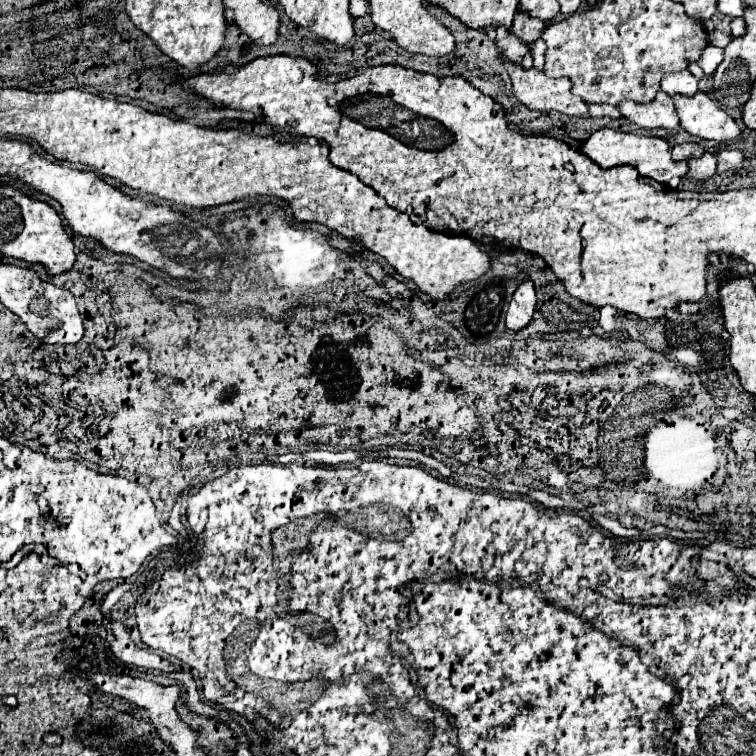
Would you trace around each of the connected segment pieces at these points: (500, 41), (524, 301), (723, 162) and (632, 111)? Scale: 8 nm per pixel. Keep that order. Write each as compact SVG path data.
M496 28L496 48L498 54L514 64L520 64L524 54L528 52L528 48L524 48L524 44L520 44L520 40L516 40L516 36L512 36L512 32L508 32L506 28Z
M526 280L518 286L518 290L512 296L510 308L506 312L506 328L512 330L512 332L518 332L524 326L528 326L530 320L532 320L534 308L536 308L534 284L530 280Z
M720 150L718 152L718 166L716 166L716 172L722 174L730 168L736 168L740 164L740 160L744 160L744 154L738 152L738 150Z
M658 92L656 100L652 104L636 104L636 102L624 102L618 104L620 112L638 124L640 128L678 128L680 120L674 108L672 98L666 92Z

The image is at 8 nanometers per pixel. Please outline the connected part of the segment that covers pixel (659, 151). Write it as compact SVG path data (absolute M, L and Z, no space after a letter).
M602 128L598 132L594 132L580 148L582 154L586 154L592 162L596 162L602 168L614 168L620 164L628 164L634 166L640 176L656 180L666 184L670 178L674 176L684 176L684 172L688 172L688 162L684 164L674 164L670 158L670 146L666 140L662 138L648 138L648 136L636 136L636 134L626 134L620 130L610 130L610 128Z

